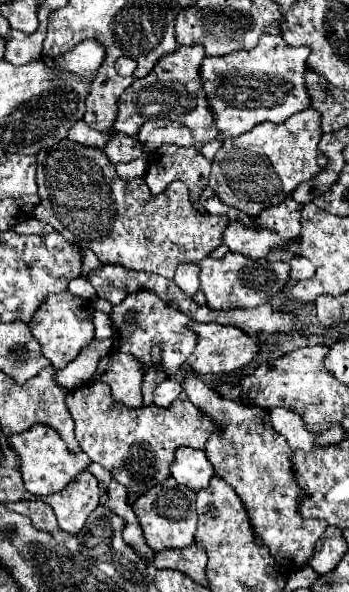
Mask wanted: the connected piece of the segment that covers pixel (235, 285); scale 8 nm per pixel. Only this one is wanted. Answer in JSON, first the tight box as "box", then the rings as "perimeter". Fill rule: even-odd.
{"box":[201,251,291,311],"perimeter":[[[229,251],[223,259],[203,259],[201,267],[201,289],[207,297],[207,305],[217,311],[231,309],[255,309],[267,301],[271,301],[287,283],[291,265],[285,261],[269,261],[269,259],[249,259],[245,255]]]}

